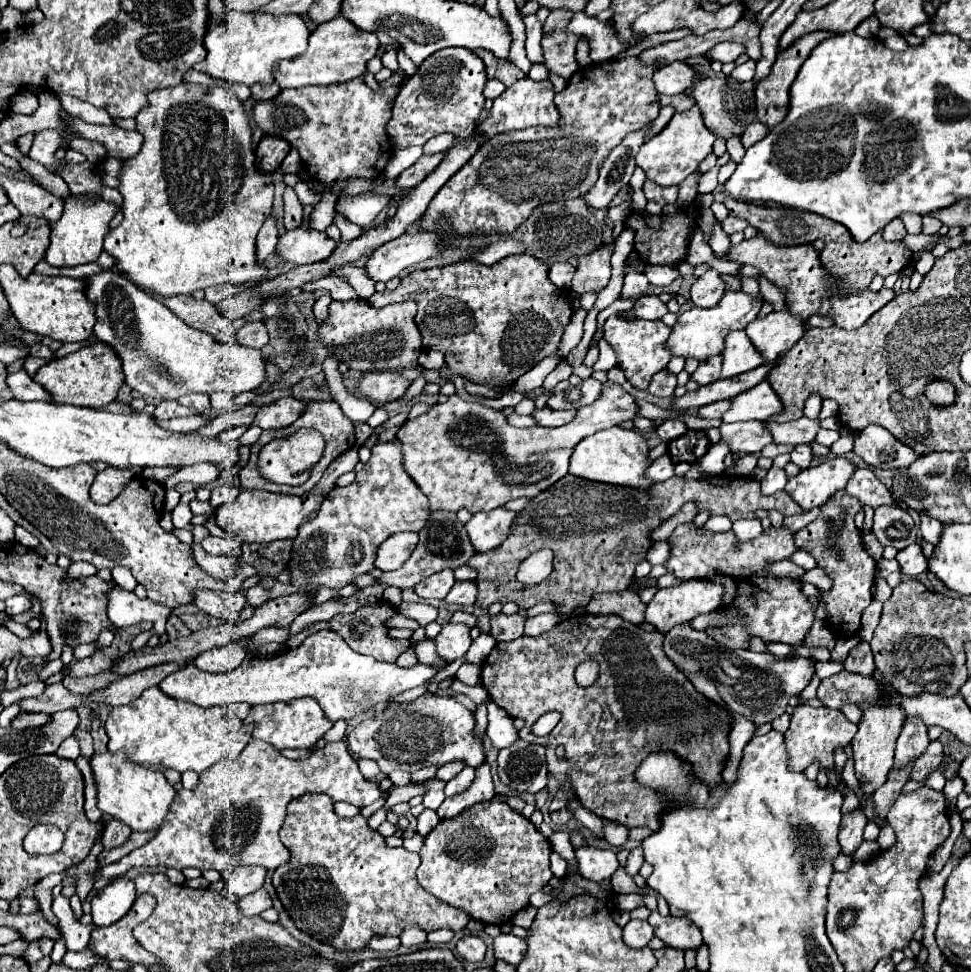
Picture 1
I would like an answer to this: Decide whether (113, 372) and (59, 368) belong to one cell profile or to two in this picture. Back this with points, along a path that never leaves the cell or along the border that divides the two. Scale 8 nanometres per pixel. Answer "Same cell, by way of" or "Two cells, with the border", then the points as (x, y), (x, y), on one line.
Same cell, by way of (112, 382)

